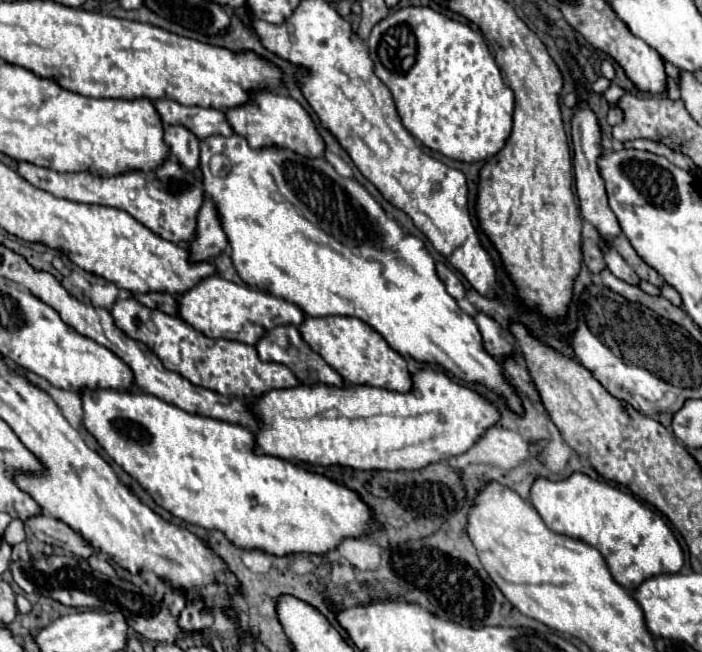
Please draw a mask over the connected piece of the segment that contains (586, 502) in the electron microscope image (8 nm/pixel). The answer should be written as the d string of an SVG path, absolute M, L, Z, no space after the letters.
M580 472L558 482L538 478L530 502L552 532L594 546L604 556L614 580L626 590L634 590L658 574L676 574L684 566L684 552L662 516L612 484L592 480Z

